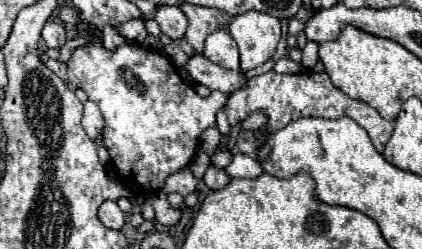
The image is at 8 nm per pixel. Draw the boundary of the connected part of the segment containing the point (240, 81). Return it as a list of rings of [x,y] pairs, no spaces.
[[[202,54],[190,56],[188,62],[178,68],[178,72],[182,76],[186,74],[196,84],[208,86],[210,90],[220,90],[224,94],[230,94],[230,92],[234,92],[246,84],[244,74],[234,72],[234,70],[226,70],[226,68],[210,62]]]

